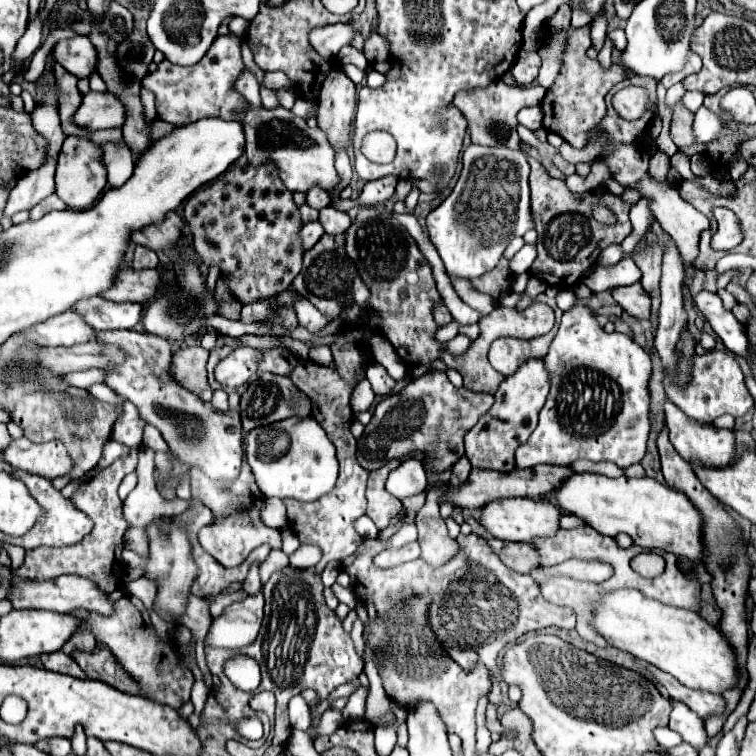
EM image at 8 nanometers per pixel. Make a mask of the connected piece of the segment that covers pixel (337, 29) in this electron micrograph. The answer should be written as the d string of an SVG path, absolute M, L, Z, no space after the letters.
M331 24L323 28L313 28L313 32L309 34L309 42L323 58L335 58L341 46L349 44L355 34L357 32L351 24Z

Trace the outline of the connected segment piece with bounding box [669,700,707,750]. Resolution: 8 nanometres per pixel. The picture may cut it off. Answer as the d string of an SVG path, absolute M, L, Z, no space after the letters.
M673 700L673 712L671 712L671 722L669 728L681 734L681 738L691 744L695 750L701 750L707 744L707 734L705 734L705 722L693 714L683 702Z

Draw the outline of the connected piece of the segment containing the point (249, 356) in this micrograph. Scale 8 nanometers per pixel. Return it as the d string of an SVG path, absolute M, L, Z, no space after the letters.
M237 348L215 368L215 378L221 386L225 386L229 390L239 388L255 378L259 362L261 362L259 350Z

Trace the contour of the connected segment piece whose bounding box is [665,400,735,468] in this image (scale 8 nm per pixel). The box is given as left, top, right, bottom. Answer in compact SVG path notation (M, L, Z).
M665 402L665 420L669 430L669 440L675 446L675 450L681 454L681 458L687 458L687 462L695 462L707 468L723 468L727 466L735 456L735 434L731 430L719 430L713 424L699 424L697 420L687 418L673 402Z

